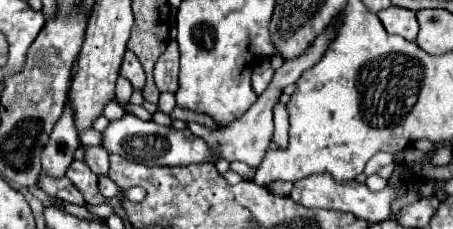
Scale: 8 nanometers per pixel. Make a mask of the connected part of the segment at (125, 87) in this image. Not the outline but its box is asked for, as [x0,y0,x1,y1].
[117,77,133,103]

